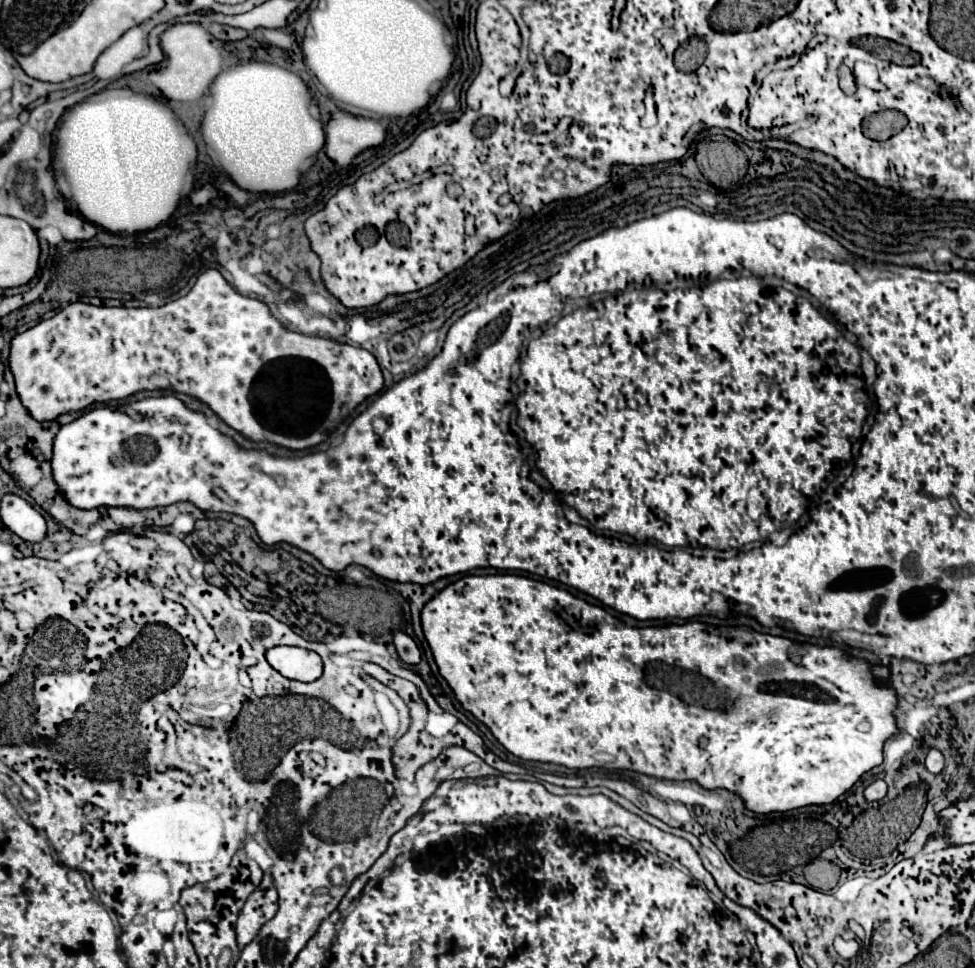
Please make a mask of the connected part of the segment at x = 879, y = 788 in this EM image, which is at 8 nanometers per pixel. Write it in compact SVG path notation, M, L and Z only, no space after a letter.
M876 780L872 782L866 790L864 790L864 796L868 802L874 802L874 800L882 800L886 796L886 782L884 780Z

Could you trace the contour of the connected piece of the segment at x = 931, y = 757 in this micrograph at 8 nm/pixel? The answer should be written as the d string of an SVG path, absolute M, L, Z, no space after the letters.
M930 750L928 756L926 756L926 768L928 768L932 774L940 774L942 768L944 768L944 756L942 756L942 752Z

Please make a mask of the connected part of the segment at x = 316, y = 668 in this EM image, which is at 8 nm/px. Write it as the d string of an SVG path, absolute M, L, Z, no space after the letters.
M276 646L266 652L268 664L284 678L314 682L322 674L322 660L316 652L296 646Z

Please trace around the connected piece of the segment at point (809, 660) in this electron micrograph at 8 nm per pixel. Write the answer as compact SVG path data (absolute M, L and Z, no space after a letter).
M490 574L490 576L464 576L460 580L456 580L454 584L446 586L442 592L438 592L422 610L422 630L424 630L424 638L432 650L432 656L436 660L438 672L440 676L448 682L448 686L452 688L456 700L462 704L462 708L466 712L470 712L476 720L480 720L482 724L488 726L488 730L492 732L492 736L516 758L522 760L536 760L536 762L552 762L552 764L562 764L566 768L606 768L606 770L632 770L632 772L640 772L646 776L654 776L660 780L692 780L696 784L700 784L706 790L718 790L718 788L726 788L728 792L736 794L738 798L742 798L746 810L754 812L754 814L770 814L770 812L788 812L788 810L796 810L796 808L804 808L804 806L824 806L824 804L832 804L838 796L842 796L844 792L848 792L864 772L872 770L874 766L882 764L882 746L884 742L898 734L898 724L896 724L896 716L894 710L898 706L898 696L896 692L892 692L892 688L876 688L876 684L872 684L872 676L880 676L880 680L888 680L888 668L876 668L876 672L868 672L868 664L860 664L860 660L848 660L848 656L844 656L844 650L834 648L834 646L814 646L814 644L806 644L806 646L798 646L796 642L792 642L790 638L784 636L772 636L772 634L762 634L752 630L750 626L740 626L740 632L750 632L754 636L752 642L738 642L732 638L724 638L724 636L714 636L706 630L706 624L702 622L684 622L684 624L666 624L666 626L644 626L644 628L632 628L624 622L620 622L618 618L614 618L612 614L608 614L602 606L594 606L588 604L586 600L570 594L564 588L556 588L550 586L542 580L534 580L528 576L518 576L518 574Z

